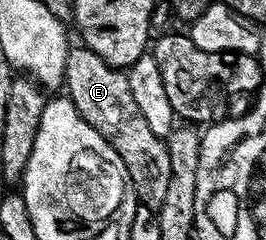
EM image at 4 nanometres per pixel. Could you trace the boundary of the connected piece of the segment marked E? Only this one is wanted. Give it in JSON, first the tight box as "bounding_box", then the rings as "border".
{"bounding_box":[64,45,171,211],"border":[[[73,45],[69,48],[67,57],[67,69],[65,70],[64,86],[69,87],[67,98],[75,105],[77,112],[112,145],[115,153],[123,157],[123,165],[127,165],[129,180],[133,182],[133,192],[137,194],[137,201],[140,206],[150,207],[152,211],[158,211],[163,205],[167,194],[167,184],[171,181],[171,157],[165,148],[165,140],[155,137],[143,113],[139,113],[139,105],[135,105],[135,97],[131,97],[129,88],[129,77],[124,70],[107,65],[99,53],[95,53],[84,45]]]}

